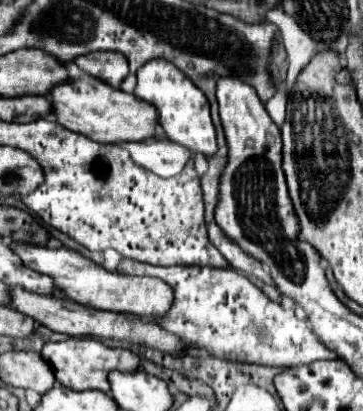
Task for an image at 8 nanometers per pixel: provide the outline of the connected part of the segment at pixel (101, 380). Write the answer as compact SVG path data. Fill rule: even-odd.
M69 338L65 342L45 342L41 356L55 372L55 378L73 390L107 392L107 374L111 370L137 370L141 358L125 348L109 348L97 338Z

